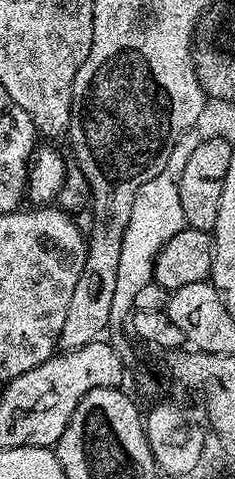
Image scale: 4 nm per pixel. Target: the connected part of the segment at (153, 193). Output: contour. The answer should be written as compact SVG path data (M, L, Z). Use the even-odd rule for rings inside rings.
M200 132L185 133L183 139L171 151L167 159L167 167L155 175L155 179L147 179L143 187L139 187L139 195L135 195L135 207L131 207L131 223L127 223L127 235L123 235L123 251L119 251L119 276L115 279L115 296L111 303L109 324L115 330L126 328L137 292L147 283L154 280L153 268L161 249L183 228L186 228L183 206L179 199L179 179L183 179L183 167L187 167L187 159L191 159L191 151L199 147L203 140Z

